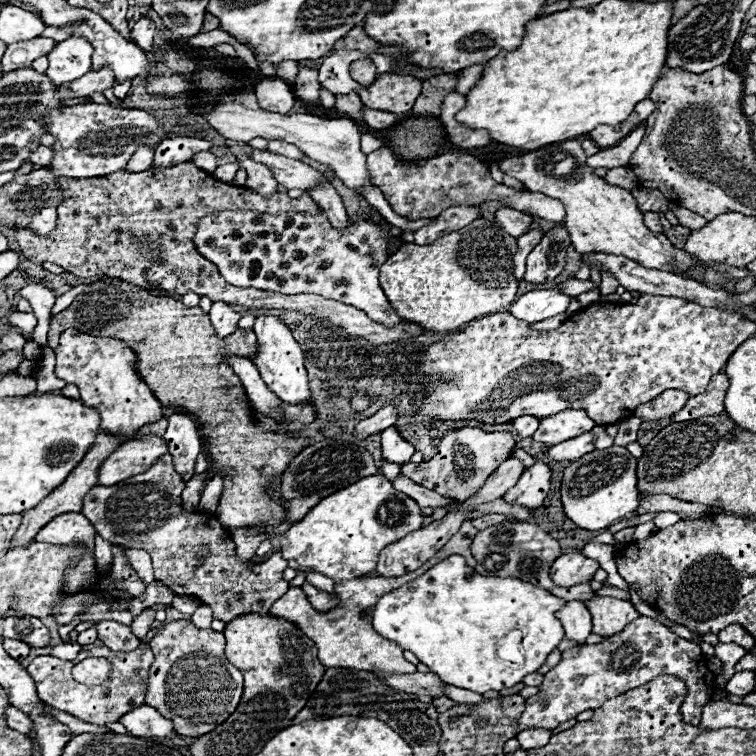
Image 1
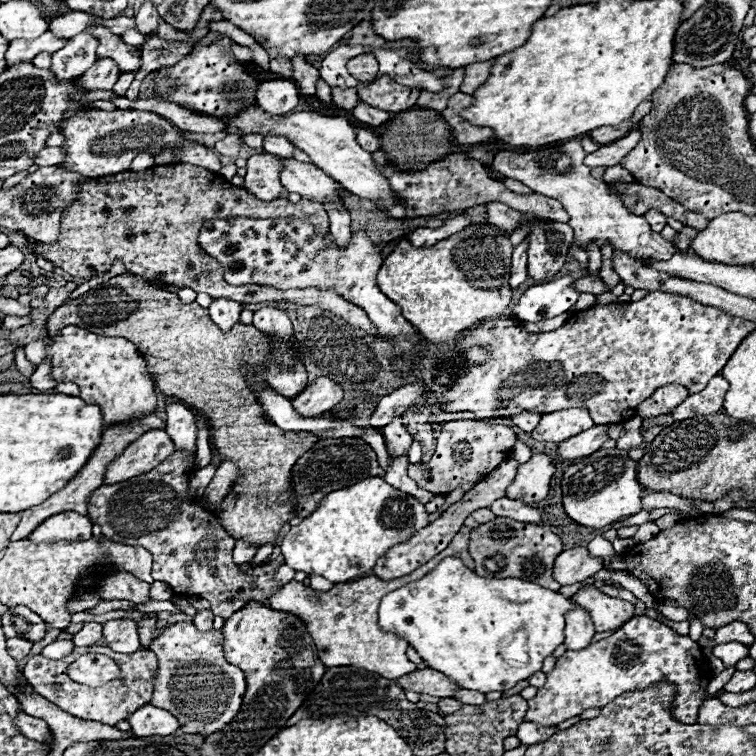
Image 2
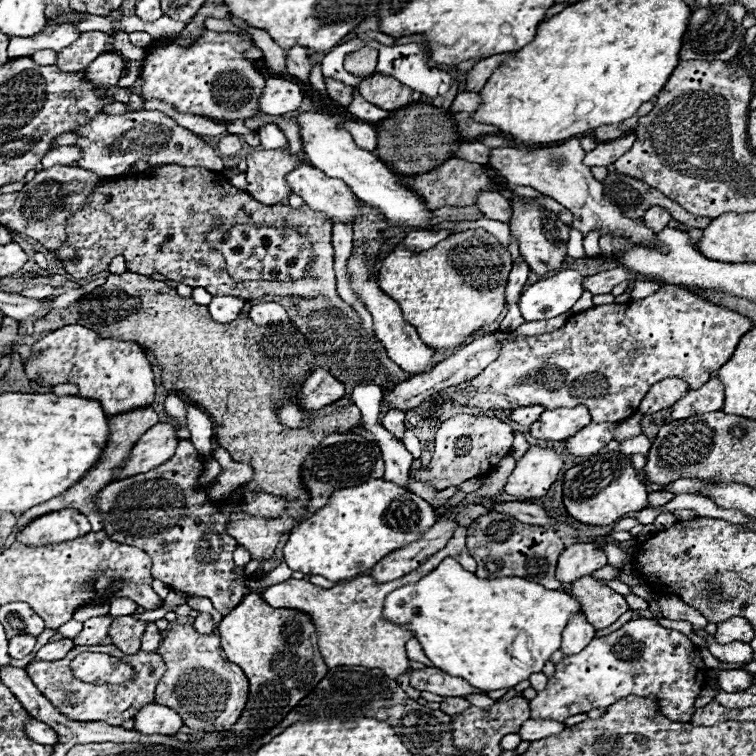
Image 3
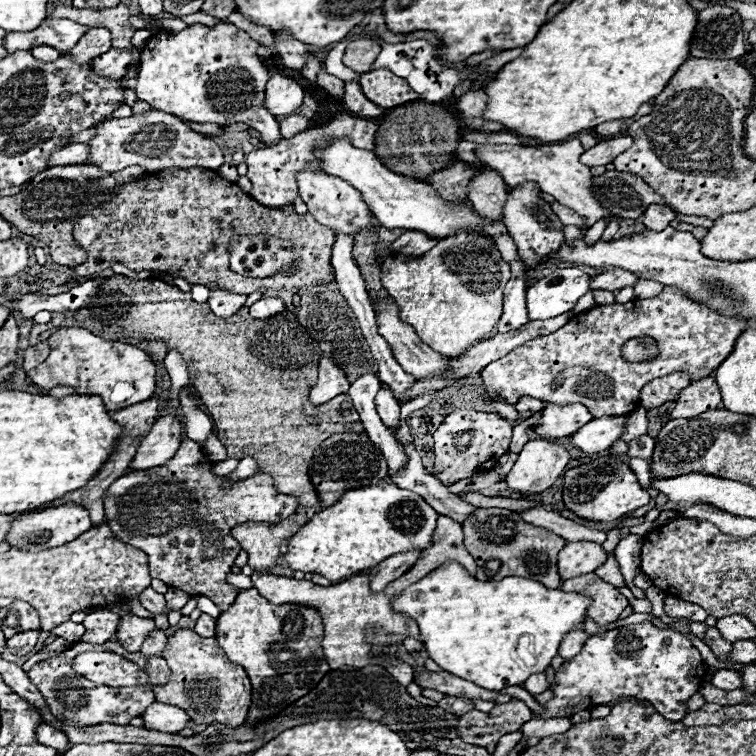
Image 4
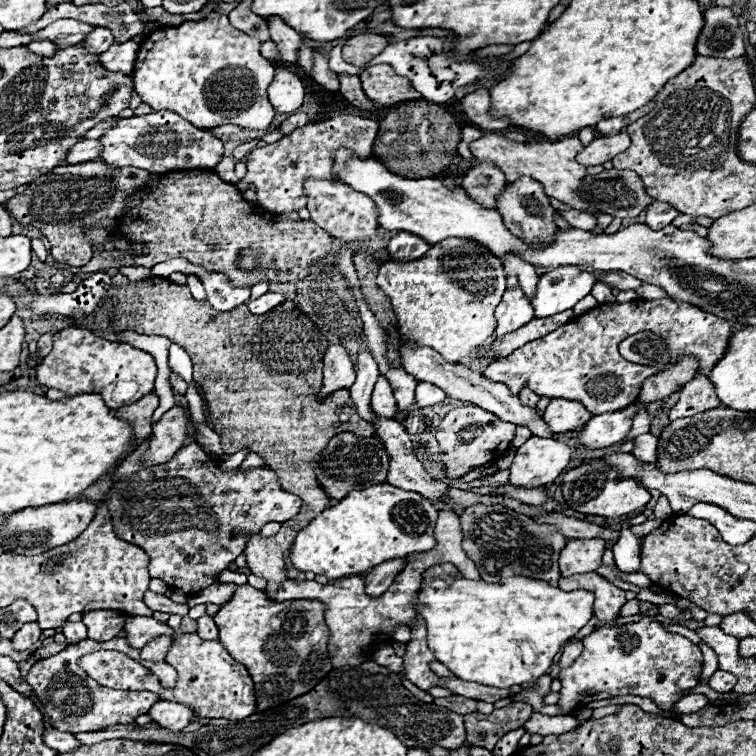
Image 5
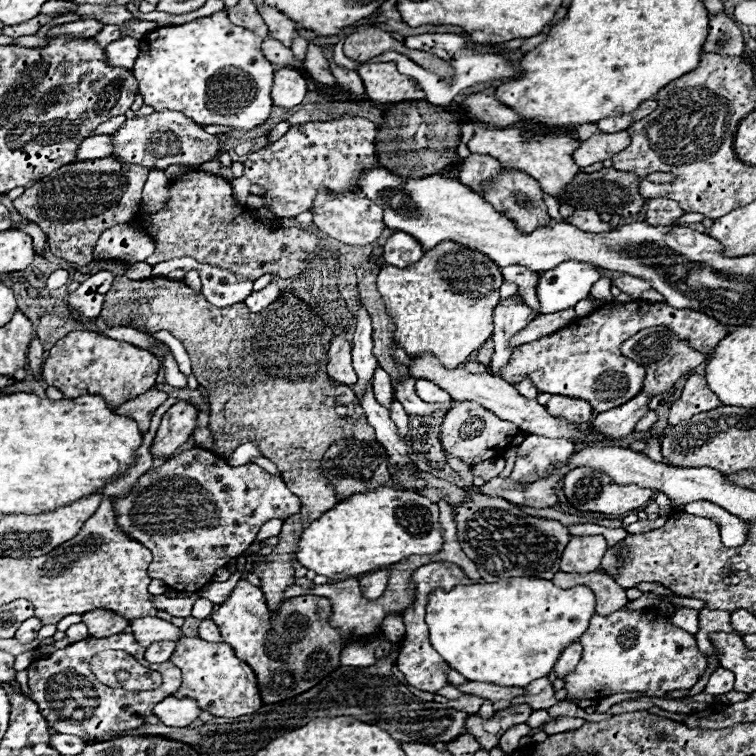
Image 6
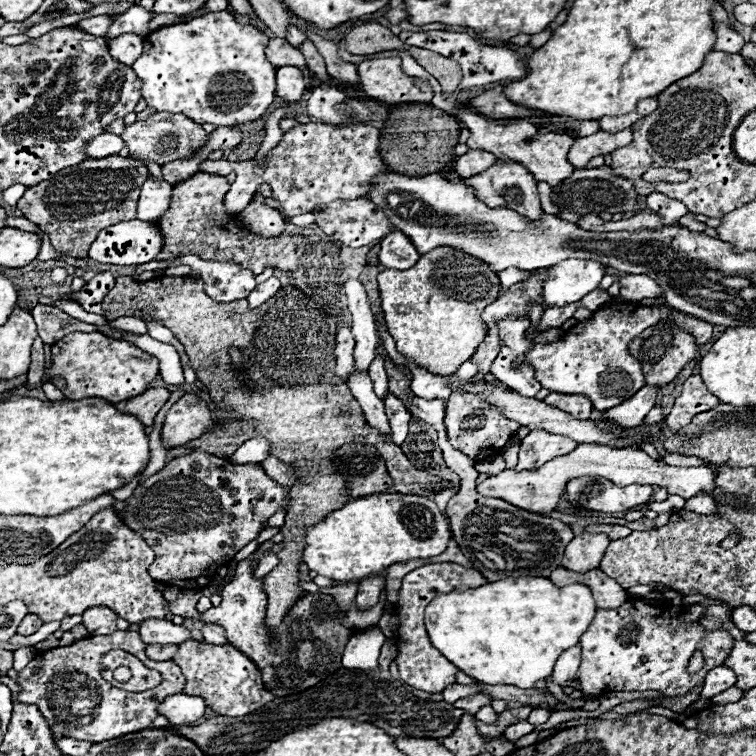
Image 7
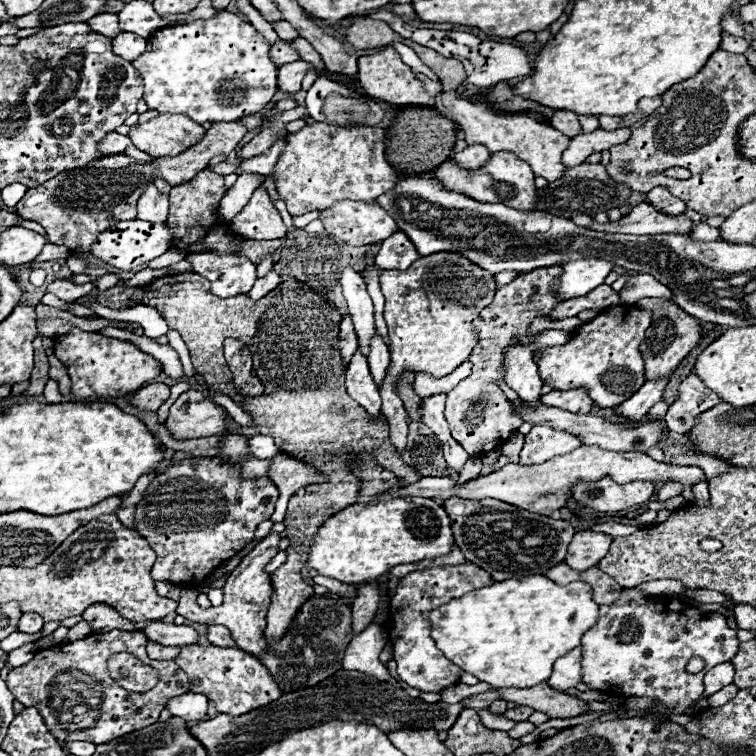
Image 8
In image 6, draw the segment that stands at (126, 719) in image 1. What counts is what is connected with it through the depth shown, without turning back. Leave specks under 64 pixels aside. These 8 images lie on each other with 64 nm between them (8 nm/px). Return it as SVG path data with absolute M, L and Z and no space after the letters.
M164 698L154 706L154 716L160 718L162 724L170 724L174 728L182 728L190 722L194 722L200 714L200 708L190 698Z

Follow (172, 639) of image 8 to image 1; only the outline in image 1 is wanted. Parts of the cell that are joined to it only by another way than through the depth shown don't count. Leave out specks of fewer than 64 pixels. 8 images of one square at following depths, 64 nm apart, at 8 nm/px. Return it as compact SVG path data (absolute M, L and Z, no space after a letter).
M112 620L98 622L96 632L98 632L98 640L102 640L110 650L116 652L132 652L140 644L140 640L130 632L130 626L122 626Z

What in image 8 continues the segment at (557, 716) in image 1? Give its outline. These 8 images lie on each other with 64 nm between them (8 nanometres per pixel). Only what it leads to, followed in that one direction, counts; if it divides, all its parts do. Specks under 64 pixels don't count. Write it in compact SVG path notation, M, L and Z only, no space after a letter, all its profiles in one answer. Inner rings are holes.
M624 588L618 602L610 606L600 606L600 618L582 636L582 682L590 690L604 690L610 694L626 694L626 696L646 696L656 698L666 708L660 712L684 714L686 708L698 700L704 692L702 678L716 664L728 662L738 650L736 632L728 628L726 618L722 614L704 616L698 608L686 608L680 600L668 596L644 596L634 588ZM692 656L700 656L706 662L706 668L698 674L688 674L686 664Z

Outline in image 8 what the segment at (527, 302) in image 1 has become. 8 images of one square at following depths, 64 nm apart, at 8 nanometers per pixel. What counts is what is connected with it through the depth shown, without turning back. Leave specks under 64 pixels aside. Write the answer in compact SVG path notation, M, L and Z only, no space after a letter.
M584 258L578 262L562 264L562 276L554 280L554 296L558 300L572 300L578 296L586 296L586 292L594 290L604 282L604 278L612 272L614 264L602 258Z

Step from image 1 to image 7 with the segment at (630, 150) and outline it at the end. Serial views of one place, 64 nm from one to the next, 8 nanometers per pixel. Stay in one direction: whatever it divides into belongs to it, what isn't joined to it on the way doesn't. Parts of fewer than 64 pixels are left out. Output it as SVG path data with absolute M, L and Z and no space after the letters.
M630 128L624 132L596 132L592 136L576 138L574 146L568 152L568 162L574 164L574 168L584 168L592 158L596 156L608 156L618 148L624 148L626 144L632 142L632 132Z

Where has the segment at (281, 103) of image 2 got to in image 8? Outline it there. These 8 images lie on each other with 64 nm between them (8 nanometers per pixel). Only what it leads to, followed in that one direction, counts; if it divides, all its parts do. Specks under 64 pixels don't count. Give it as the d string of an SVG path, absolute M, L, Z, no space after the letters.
M304 60L280 66L278 68L278 88L280 88L280 92L290 94L290 96L294 96L296 92L300 92L302 78L304 78L304 74L310 68L312 68L312 64L306 64Z

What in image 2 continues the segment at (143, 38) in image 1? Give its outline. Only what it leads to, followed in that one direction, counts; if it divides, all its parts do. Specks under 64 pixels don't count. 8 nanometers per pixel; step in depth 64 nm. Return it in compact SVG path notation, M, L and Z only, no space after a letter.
M146 2L142 4L142 8L138 10L136 14L136 30L144 36L152 36L158 28L158 12L156 12L156 6L152 2Z

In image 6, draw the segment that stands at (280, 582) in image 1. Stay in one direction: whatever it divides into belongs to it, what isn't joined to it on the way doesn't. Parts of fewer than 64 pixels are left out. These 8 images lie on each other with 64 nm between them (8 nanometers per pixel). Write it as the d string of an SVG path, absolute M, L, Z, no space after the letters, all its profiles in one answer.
M190 448L190 450L184 450L184 452L180 452L178 456L170 458L168 462L164 462L162 466L144 472L144 474L138 478L138 482L132 486L130 494L128 494L126 498L114 498L112 504L114 504L114 514L116 514L116 520L118 520L118 526L122 528L122 532L126 532L128 538L132 538L132 540L144 544L144 546L152 552L154 560L152 560L152 564L148 566L148 576L150 576L150 578L158 578L158 580L162 580L164 584L168 584L168 586L172 586L174 590L180 590L180 592L198 592L200 588L204 588L206 584L210 584L212 578L214 578L214 572L216 572L218 568L224 568L226 564L230 564L232 558L240 556L240 554L254 542L254 538L256 538L256 534L258 534L258 530L260 530L260 526L262 526L264 522L268 522L268 520L272 520L272 518L286 520L286 518L294 516L294 512L300 510L300 500L298 500L298 496L294 496L294 494L286 488L286 484L282 482L280 476L274 476L274 474L262 470L262 468L256 466L256 464L244 464L244 466L236 466L236 468L234 468L234 466L228 466L222 458L214 456L212 452L208 452L208 450L204 450L204 448Z

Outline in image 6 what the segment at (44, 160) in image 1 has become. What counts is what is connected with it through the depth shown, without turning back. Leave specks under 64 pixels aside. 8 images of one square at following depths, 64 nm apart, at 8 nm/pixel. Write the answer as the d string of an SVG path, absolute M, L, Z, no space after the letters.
M90 136L86 138L78 152L76 152L76 160L74 162L84 162L84 160L98 160L98 158L108 158L112 152L112 142L110 136Z

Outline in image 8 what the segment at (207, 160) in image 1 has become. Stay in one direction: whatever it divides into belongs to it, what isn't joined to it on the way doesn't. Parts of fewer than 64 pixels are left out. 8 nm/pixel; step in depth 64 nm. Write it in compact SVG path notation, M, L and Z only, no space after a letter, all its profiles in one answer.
M156 116L144 124L132 126L128 132L132 144L152 158L176 156L198 144L206 130L188 116Z

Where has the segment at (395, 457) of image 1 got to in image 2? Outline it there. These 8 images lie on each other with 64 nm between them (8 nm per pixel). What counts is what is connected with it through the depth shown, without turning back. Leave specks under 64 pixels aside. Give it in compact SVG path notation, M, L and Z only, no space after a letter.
M394 418L388 426L382 428L382 436L386 442L386 448L392 456L406 456L412 444L412 436L402 426L402 418Z

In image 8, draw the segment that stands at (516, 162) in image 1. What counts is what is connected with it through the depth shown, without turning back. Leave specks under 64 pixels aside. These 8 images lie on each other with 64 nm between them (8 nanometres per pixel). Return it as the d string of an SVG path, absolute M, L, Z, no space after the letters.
M450 94L442 100L444 106L450 110L450 118L458 124L460 130L466 132L468 144L482 144L490 148L490 152L514 152L520 160L528 162L532 166L532 172L536 176L546 178L548 182L558 180L566 166L562 164L562 152L566 150L566 144L570 144L570 138L562 132L540 124L524 114L498 114L488 108L486 102L472 102L466 98L458 98L456 94Z

